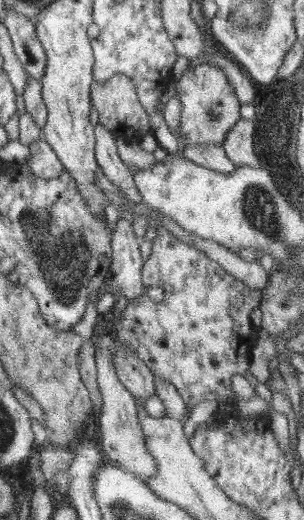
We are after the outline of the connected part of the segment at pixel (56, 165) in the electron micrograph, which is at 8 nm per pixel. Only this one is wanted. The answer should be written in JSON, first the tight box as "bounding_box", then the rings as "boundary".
{"bounding_box":[26,138,64,180],"boundary":[[[43,138],[28,147],[31,154],[29,154],[26,166],[33,175],[49,180],[63,174],[64,167],[51,146]]]}

